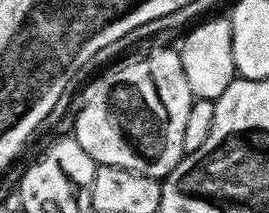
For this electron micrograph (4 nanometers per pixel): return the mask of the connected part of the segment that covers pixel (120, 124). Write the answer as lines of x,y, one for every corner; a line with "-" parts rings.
177,48
154,49
147,57
138,57
119,69
112,68
99,72
99,77
87,87
72,136
98,165
124,167
145,177
165,179
184,156
184,123
188,123
188,111
196,100
188,87
188,75
184,75
181,52

